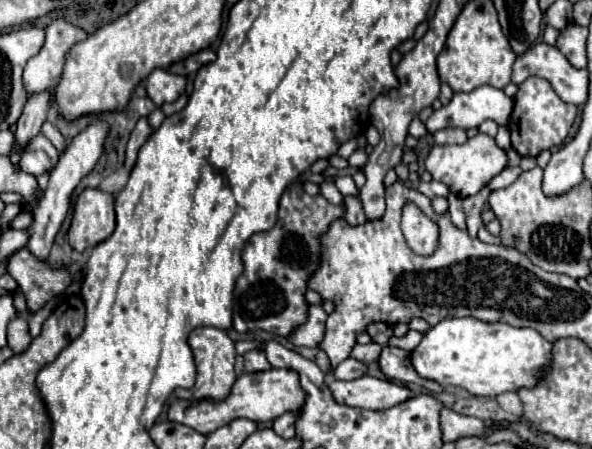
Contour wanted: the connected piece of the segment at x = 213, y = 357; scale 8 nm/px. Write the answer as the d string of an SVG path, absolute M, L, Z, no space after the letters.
M197 327L189 335L189 347L193 351L195 365L197 365L197 381L189 389L175 389L175 395L189 399L189 401L199 401L199 399L221 401L221 399L225 399L235 377L237 377L235 371L233 371L233 363L235 363L235 355L237 355L235 343L229 339L229 335L223 329Z

